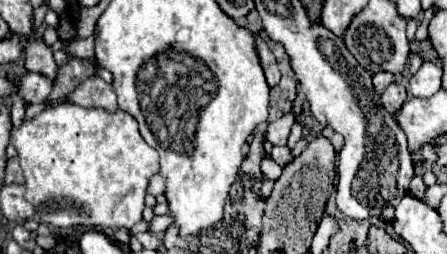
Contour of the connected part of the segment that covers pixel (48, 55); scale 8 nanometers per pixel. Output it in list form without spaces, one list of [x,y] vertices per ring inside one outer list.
[[[41,39],[25,41],[23,51],[25,51],[25,69],[27,71],[37,71],[49,79],[57,77],[59,65],[53,59],[51,47],[47,47]]]

